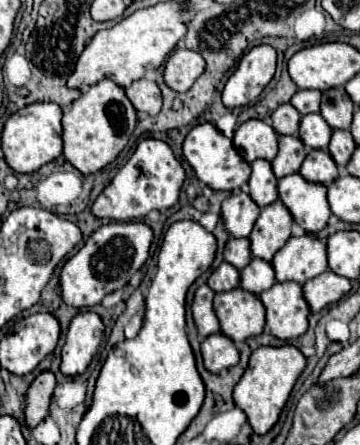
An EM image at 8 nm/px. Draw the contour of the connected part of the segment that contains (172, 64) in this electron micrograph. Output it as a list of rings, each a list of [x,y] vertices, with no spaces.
[[[179,47],[165,63],[165,83],[175,91],[187,91],[205,71],[205,59],[199,51]]]

